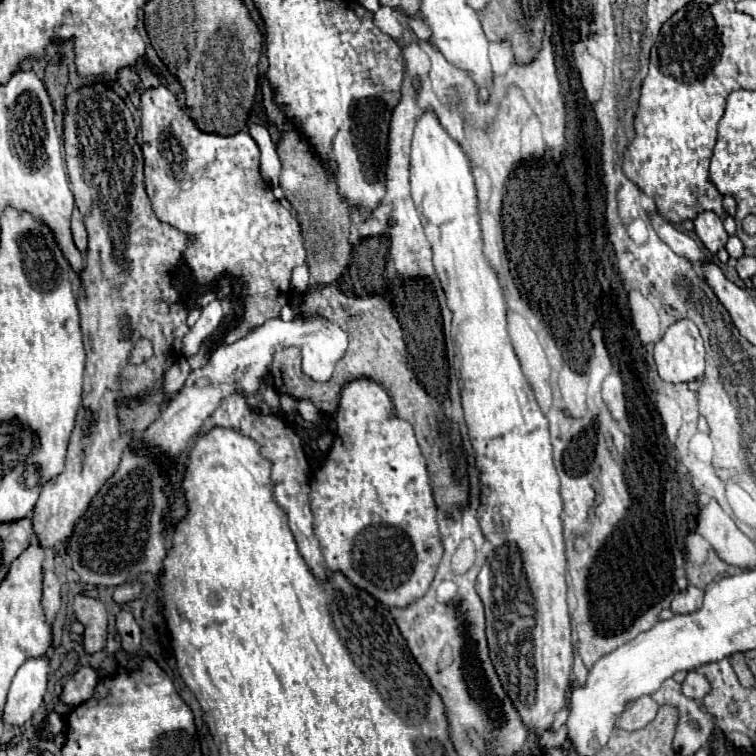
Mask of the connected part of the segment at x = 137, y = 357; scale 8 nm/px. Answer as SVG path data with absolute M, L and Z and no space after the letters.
M137 340L135 348L133 348L131 356L129 356L129 362L135 364L135 366L139 366L147 358L149 358L149 340Z

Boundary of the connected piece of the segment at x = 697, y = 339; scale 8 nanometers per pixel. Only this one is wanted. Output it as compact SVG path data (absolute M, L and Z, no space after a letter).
M677 320L655 344L657 372L665 382L691 382L703 376L705 344L691 320Z

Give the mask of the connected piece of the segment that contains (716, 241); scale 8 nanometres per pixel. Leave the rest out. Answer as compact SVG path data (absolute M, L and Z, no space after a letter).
M703 212L693 220L693 224L695 224L695 234L699 236L699 240L705 244L705 248L711 254L717 254L721 248L725 248L729 236L717 214Z

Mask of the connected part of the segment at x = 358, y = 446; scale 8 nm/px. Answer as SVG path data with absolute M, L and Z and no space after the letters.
M359 378L349 382L336 412L337 430L322 468L311 480L313 528L331 572L345 574L353 586L369 592L387 608L403 608L425 596L437 566L441 562L441 542L437 530L437 506L431 484L427 484L427 466L419 450L413 426L393 414L393 402L373 380Z

